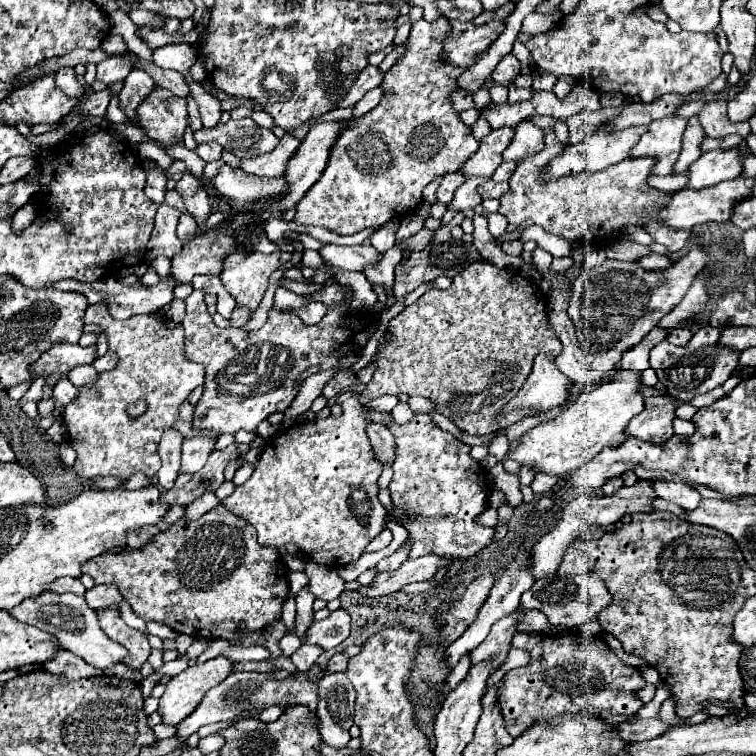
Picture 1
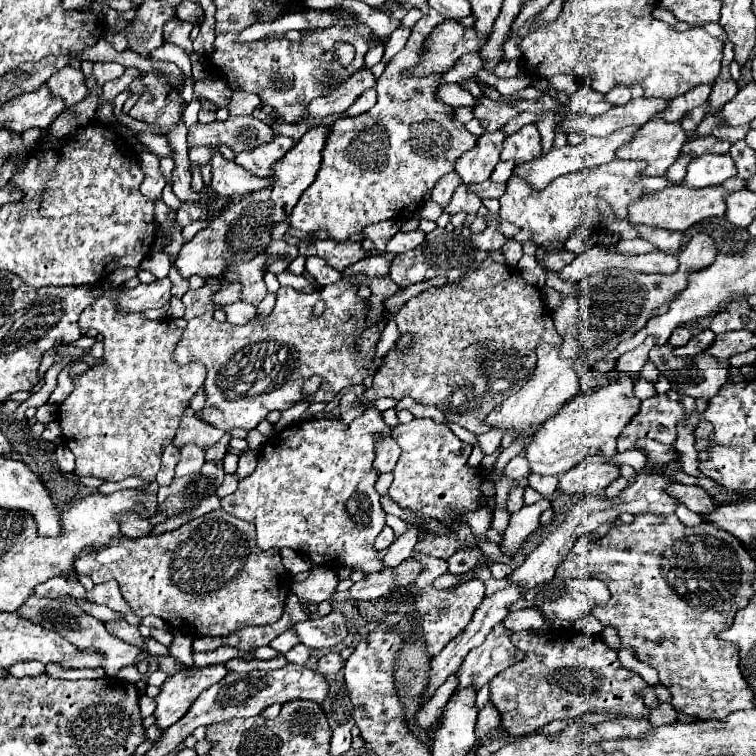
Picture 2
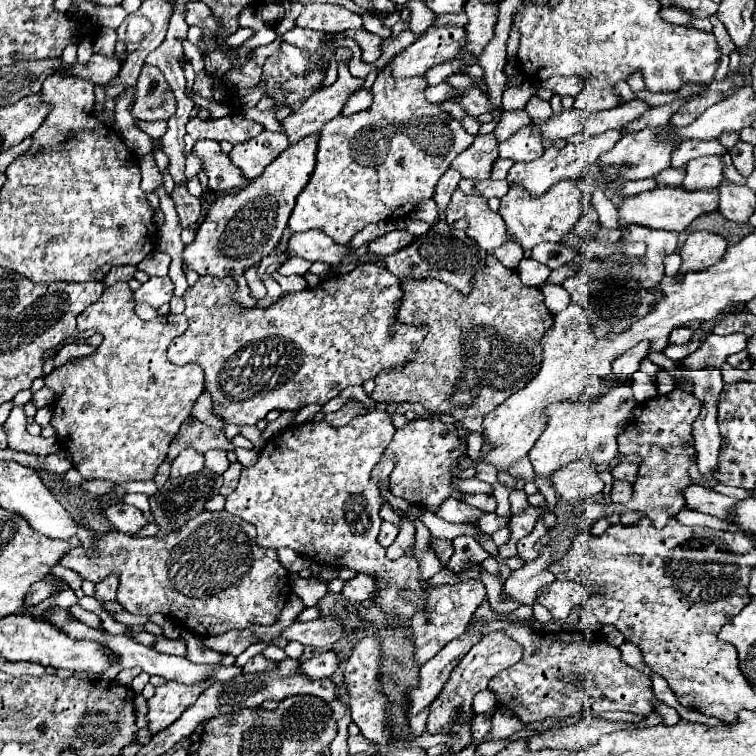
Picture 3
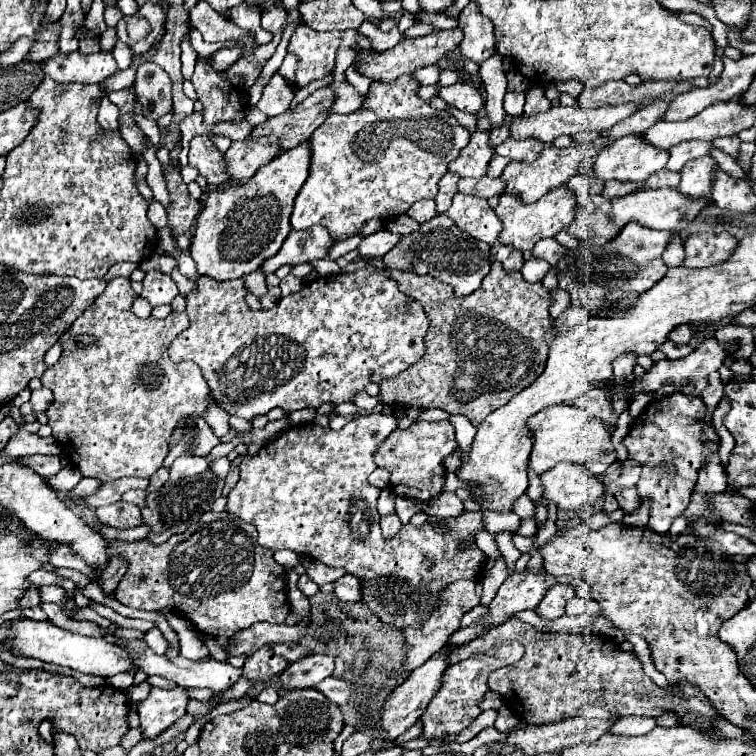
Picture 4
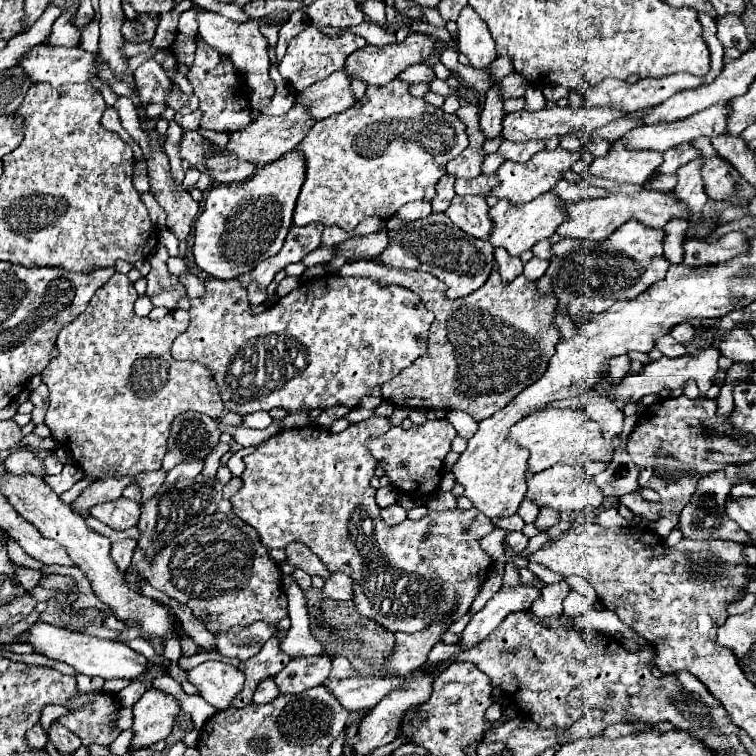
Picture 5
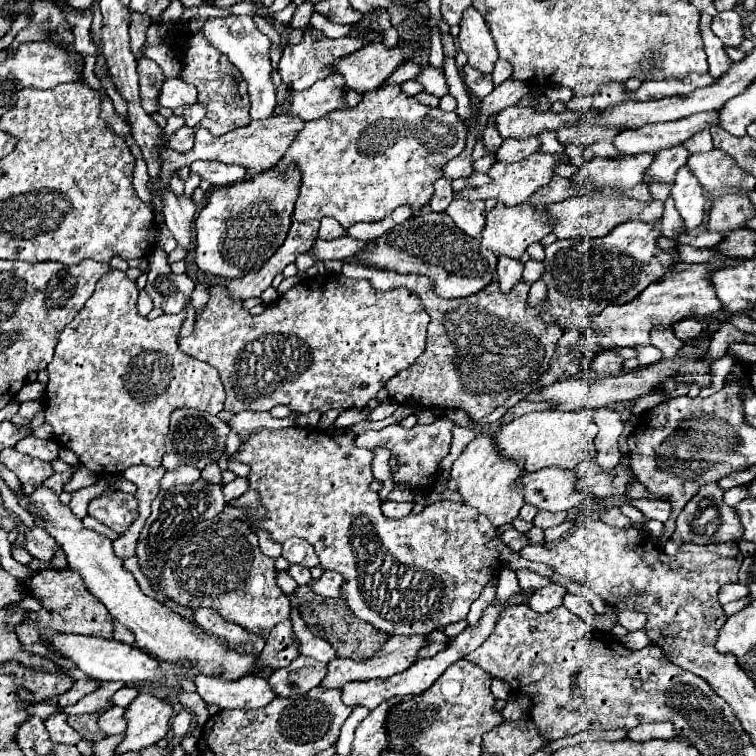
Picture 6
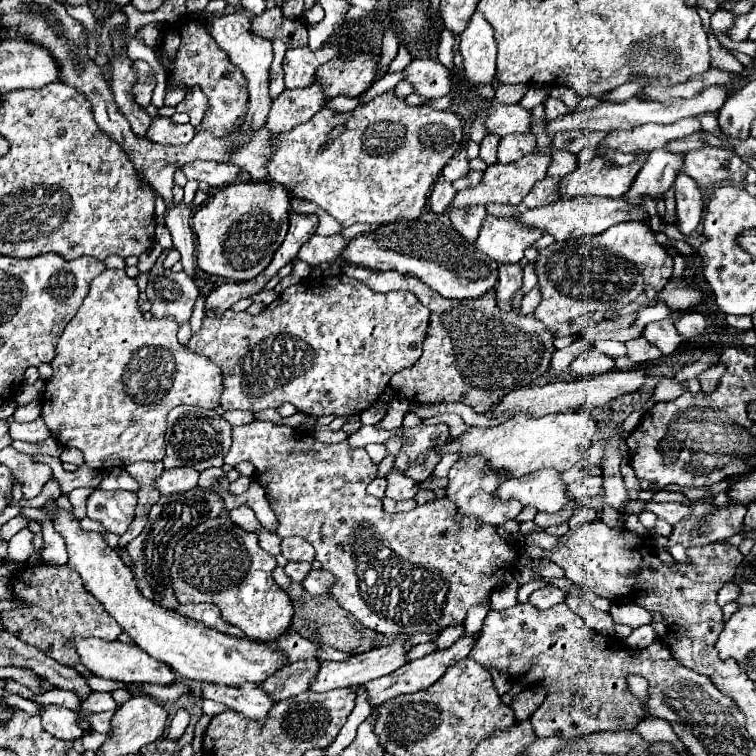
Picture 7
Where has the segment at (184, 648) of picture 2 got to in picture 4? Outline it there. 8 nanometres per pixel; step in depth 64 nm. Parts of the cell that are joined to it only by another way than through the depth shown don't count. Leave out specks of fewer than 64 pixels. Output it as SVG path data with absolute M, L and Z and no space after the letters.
M157 627L145 633L145 642L158 655L164 654L169 646L168 641Z

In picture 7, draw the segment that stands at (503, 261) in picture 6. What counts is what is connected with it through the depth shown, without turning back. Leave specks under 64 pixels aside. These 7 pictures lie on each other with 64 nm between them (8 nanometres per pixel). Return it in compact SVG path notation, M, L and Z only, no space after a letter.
M502 264L496 284L496 302L500 310L512 310L514 294L522 286L522 268L518 264Z

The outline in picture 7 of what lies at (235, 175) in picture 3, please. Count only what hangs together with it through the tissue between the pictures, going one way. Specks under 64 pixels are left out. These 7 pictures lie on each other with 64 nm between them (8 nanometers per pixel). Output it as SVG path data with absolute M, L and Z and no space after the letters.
M154 116L150 124L150 132L146 136L160 144L188 144L194 138L196 130L190 124L174 124L170 118Z

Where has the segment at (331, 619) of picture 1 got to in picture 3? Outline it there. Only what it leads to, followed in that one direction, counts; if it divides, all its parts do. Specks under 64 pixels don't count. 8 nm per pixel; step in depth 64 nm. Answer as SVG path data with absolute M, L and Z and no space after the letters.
M318 618L312 622L294 622L280 632L284 640L296 640L304 646L330 648L342 636L342 626L330 618Z

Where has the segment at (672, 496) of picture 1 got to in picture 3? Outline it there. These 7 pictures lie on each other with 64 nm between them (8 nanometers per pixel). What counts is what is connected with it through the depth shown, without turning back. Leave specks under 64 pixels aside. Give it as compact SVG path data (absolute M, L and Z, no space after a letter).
M698 484L688 486L684 490L684 498L686 498L686 508L698 510L704 514L712 514L716 518L726 518L726 510L730 510L730 506L734 506L734 502L736 502L736 498L722 496L714 490L702 488Z

